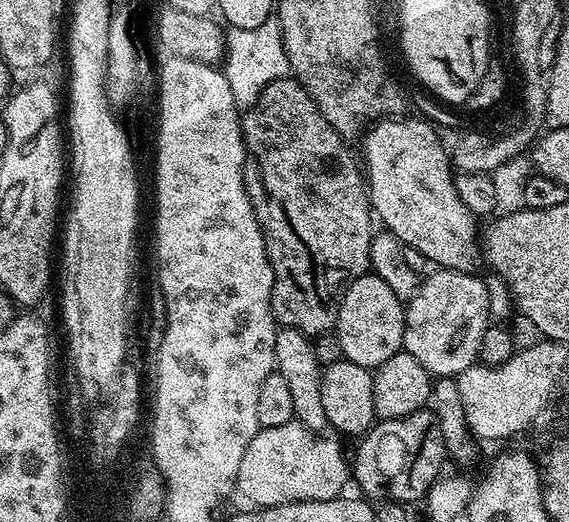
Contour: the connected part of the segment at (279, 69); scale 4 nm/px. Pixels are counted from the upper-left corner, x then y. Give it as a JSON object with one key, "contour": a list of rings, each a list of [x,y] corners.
{"contour":[[[270,16],[259,27],[234,28],[229,26],[225,32],[225,60],[222,65],[222,72],[227,77],[230,91],[233,92],[236,108],[241,111],[252,109],[266,86],[277,81],[278,78],[289,76],[291,72],[289,60],[286,57],[285,44],[282,43],[280,21],[275,16]]]}

